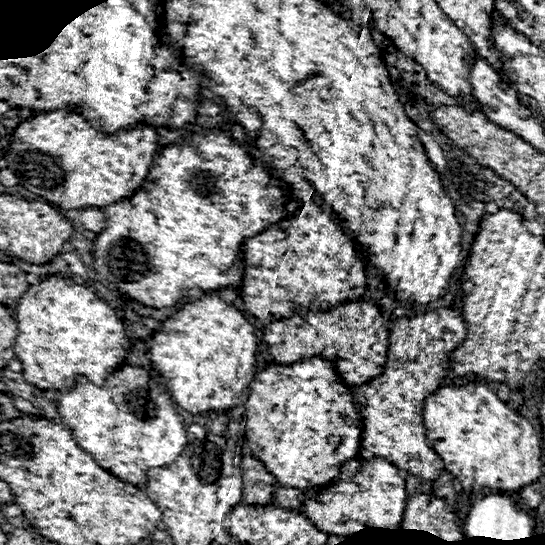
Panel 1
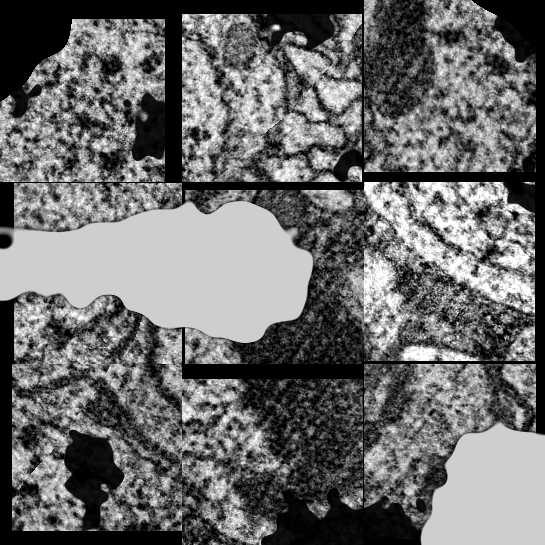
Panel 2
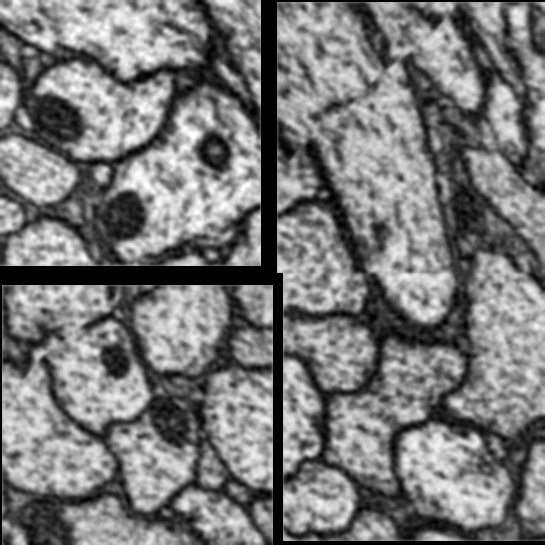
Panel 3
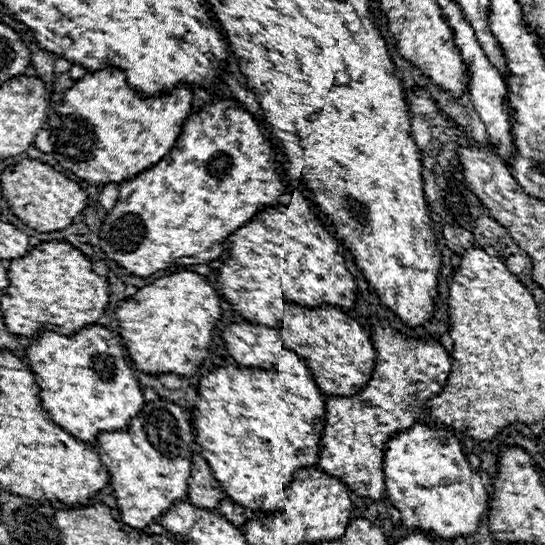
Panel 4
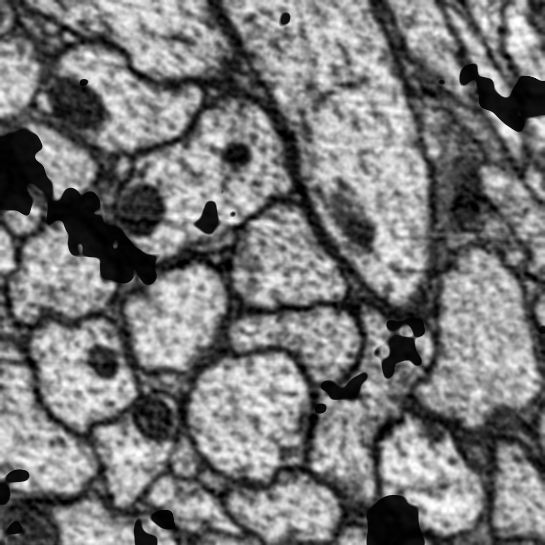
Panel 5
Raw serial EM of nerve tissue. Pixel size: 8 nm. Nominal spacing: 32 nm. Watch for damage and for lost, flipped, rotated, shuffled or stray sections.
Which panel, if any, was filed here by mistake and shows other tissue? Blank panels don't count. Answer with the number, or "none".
2

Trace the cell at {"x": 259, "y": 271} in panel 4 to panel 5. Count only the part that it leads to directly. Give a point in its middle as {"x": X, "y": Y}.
{"x": 277, "y": 261}

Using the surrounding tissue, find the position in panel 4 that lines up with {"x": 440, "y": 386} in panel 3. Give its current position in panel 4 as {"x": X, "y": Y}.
{"x": 427, "y": 391}

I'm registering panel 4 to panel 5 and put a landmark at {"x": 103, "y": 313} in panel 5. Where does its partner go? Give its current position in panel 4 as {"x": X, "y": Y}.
{"x": 97, "y": 320}

